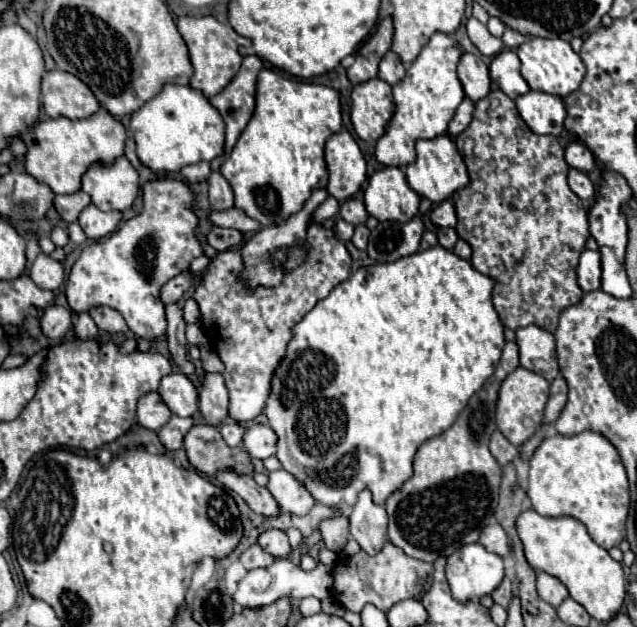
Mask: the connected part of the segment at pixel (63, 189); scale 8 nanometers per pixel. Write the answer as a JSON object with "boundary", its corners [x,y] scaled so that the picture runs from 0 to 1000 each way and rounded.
{"boundary":[[[157,174],[135,190],[88,187],[63,193],[38,209],[31,222],[41,231],[41,276],[47,276],[57,289],[72,292],[88,311],[110,311],[126,301],[126,285],[148,257],[176,260],[176,254],[195,244],[198,206],[188,193],[173,187],[166,174]]]}

